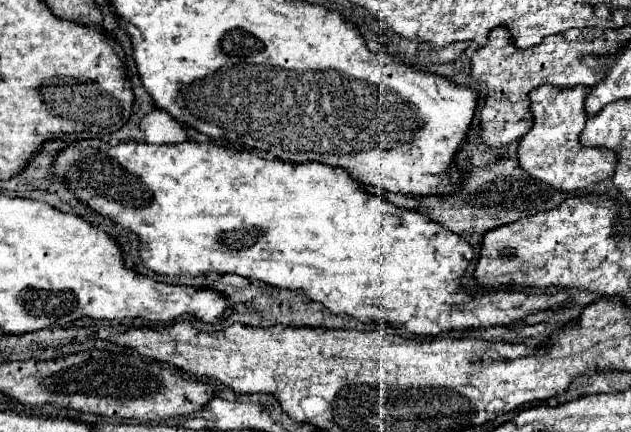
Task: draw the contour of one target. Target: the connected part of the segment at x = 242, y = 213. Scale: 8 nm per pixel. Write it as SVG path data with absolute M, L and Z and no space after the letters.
M83 138L69 142L59 154L55 156L55 162L51 166L53 174L57 178L63 178L67 188L73 192L73 196L87 204L91 210L97 214L113 220L115 224L121 224L123 228L131 230L139 238L139 258L141 262L157 272L157 274L167 274L167 276L199 276L199 274L225 274L233 272L245 278L261 280L271 286L279 288L303 288L305 296L319 302L329 308L333 314L349 314L363 323L376 323L389 326L408 325L408 331L417 335L437 336L442 332L453 329L464 328L487 328L487 326L497 326L497 324L509 324L513 320L525 320L529 314L553 308L553 306L563 306L567 300L561 296L531 296L531 294L515 294L503 290L503 298L489 298L489 294L475 296L471 298L463 288L461 288L461 276L463 276L463 260L473 258L473 248L459 238L457 234L445 230L443 226L435 224L427 216L406 210L405 208L395 208L393 204L385 202L383 196L379 194L367 194L361 184L357 184L343 168L333 168L327 164L315 164L315 162L305 162L305 164L289 164L281 160L265 160L255 156L253 152L239 152L231 148L223 148L217 144L209 142L179 142L179 144L147 144L147 142L119 142L117 146L111 146L105 140L99 138Z

